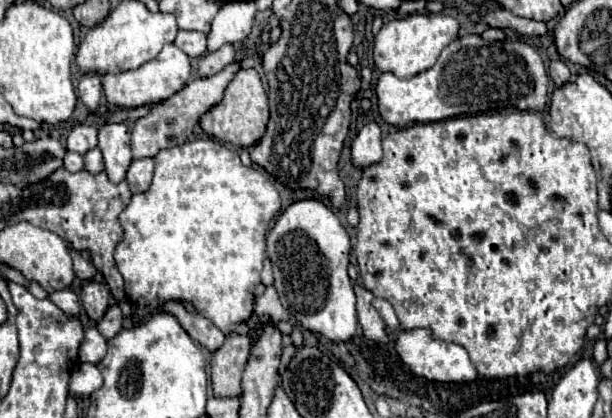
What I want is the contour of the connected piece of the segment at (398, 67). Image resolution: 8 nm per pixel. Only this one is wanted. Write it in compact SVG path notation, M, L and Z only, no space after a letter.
M415 13L409 17L399 17L381 27L373 43L373 59L381 71L391 71L397 77L411 77L425 69L431 69L439 53L457 39L459 21L445 13Z

